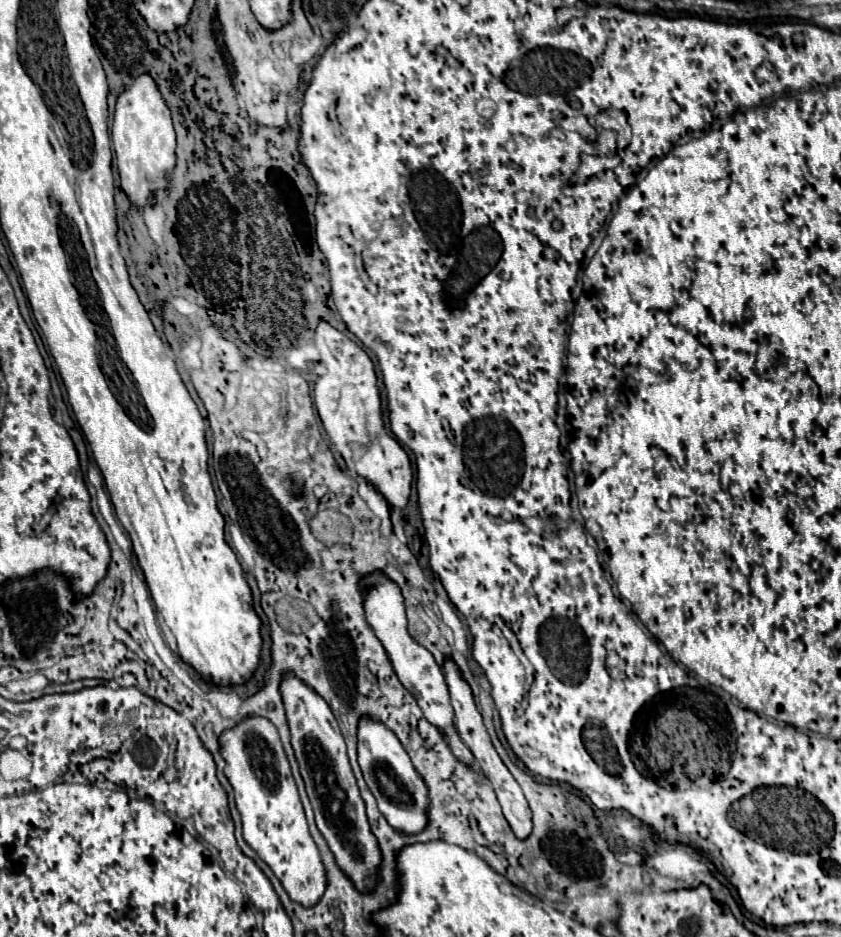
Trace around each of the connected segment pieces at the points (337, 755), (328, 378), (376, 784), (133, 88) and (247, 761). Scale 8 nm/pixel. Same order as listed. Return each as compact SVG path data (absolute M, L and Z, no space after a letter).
M287 673L287 677L283 677L281 697L291 731L291 745L299 763L301 777L305 781L309 801L315 811L317 827L331 847L337 865L347 873L347 877L351 877L359 891L369 891L377 881L381 851L367 823L365 803L359 797L359 787L347 759L339 723L335 721L335 715L331 713L327 701L323 701L323 697L319 697L309 685L303 685L303 681L295 677L295 673Z
M325 319L315 329L315 345L325 363L325 375L315 383L315 405L329 441L345 459L347 467L375 485L393 507L405 507L413 485L413 469L407 453L391 437L381 419L381 395L373 361L355 341L329 325Z
M363 717L363 721L359 721L357 763L361 767L369 791L377 799L379 811L385 815L389 825L403 833L419 833L427 823L427 787L417 775L409 755L405 753L395 733L391 733L391 729L387 729L381 721L371 721L371 717Z
M139 75L117 97L111 139L115 145L121 189L137 207L143 207L153 189L165 187L167 175L175 167L175 131L171 113L151 75Z
M249 715L219 735L219 751L225 759L223 773L233 787L235 805L241 813L243 839L271 867L293 901L313 907L327 885L325 867L309 835L297 785L275 725L265 717Z

